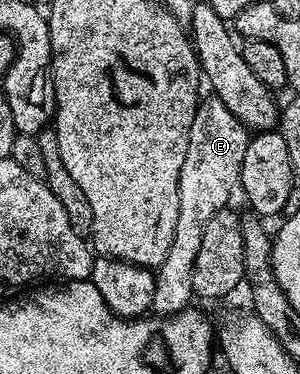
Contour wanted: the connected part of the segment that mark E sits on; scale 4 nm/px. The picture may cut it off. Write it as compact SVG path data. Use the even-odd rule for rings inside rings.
M210 95L209 100L202 99L195 110L195 118L191 122L191 134L187 142L187 155L183 157L183 170L179 170L179 222L175 222L175 238L171 238L171 250L167 250L167 258L163 258L160 268L156 269L157 289L153 299L152 311L158 317L173 316L177 312L190 307L194 299L193 291L193 267L195 266L195 254L199 254L199 242L203 238L203 230L215 214L219 214L230 207L229 199L233 191L238 191L241 183L241 171L243 170L243 154L247 154L247 146L251 139L250 129L219 102L219 98Z

